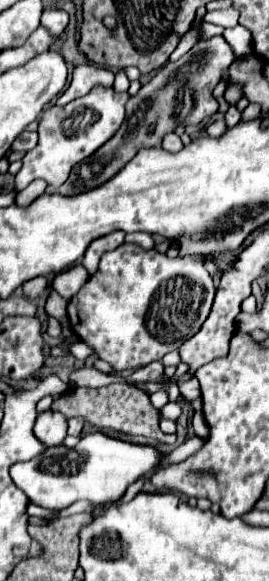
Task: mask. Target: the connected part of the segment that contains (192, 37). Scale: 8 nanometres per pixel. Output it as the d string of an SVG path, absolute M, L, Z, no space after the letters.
M189 31L189 33L185 33L183 37L181 37L181 41L179 41L179 45L177 45L177 49L171 53L171 59L173 61L177 61L183 53L187 53L191 47L193 47L193 43L197 43L197 35L199 35L199 31Z

